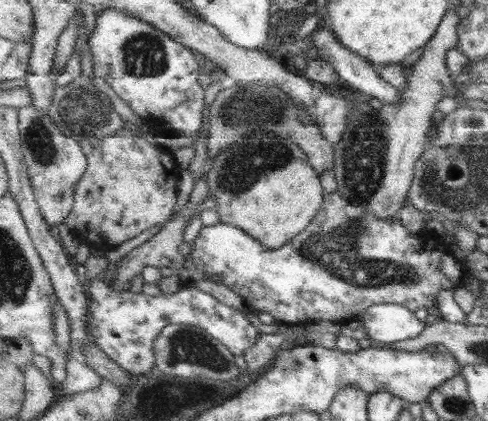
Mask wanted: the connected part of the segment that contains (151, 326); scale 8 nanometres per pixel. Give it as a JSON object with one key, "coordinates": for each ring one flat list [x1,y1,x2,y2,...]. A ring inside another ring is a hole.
{"coordinates":[[96,278,90,283,89,300,91,319,87,326,88,332,95,344,132,376,146,374,157,366,153,349,155,339,161,335,163,328,172,324,190,324,203,328,211,337,221,340,230,352,242,356,262,334,256,326,252,326,245,310,226,306,208,290,200,290,194,285,169,295,150,296,128,290,118,292,106,280]]}

